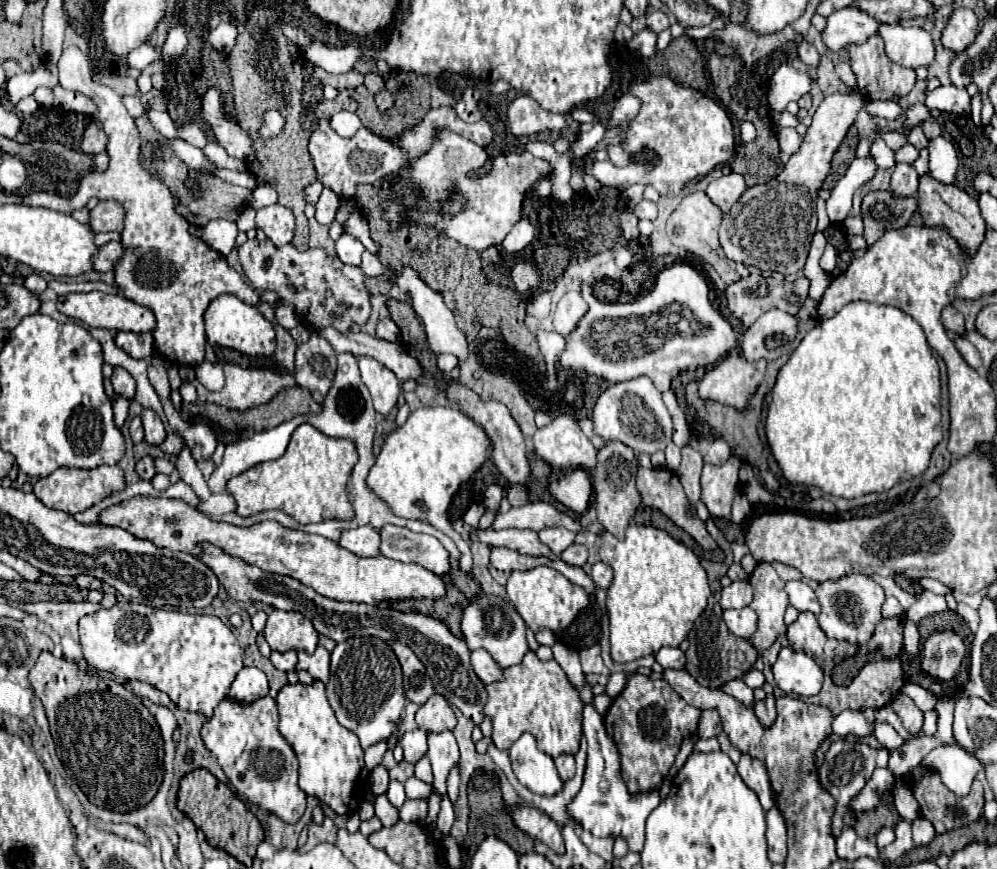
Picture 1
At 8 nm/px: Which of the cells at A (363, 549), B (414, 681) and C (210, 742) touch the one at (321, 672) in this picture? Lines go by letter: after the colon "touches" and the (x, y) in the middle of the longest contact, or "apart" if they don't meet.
A: apart
B: apart
C: apart

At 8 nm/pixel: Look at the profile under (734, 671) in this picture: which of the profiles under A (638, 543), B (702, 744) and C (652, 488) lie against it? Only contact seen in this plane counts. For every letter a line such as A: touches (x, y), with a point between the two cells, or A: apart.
A: touches (707, 601)
B: apart
C: touches (711, 535)

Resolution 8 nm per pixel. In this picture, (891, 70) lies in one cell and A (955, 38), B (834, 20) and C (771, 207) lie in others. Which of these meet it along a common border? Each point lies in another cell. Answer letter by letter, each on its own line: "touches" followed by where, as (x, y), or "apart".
A: apart
B: touches (862, 42)
C: touches (862, 94)

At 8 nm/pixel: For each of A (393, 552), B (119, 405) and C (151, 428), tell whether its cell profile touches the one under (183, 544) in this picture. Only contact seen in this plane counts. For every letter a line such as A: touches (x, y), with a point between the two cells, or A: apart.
A: touches (411, 562)
B: apart
C: apart

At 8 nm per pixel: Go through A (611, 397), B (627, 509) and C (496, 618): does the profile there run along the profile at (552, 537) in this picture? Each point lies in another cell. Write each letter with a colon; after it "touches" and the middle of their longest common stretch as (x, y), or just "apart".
A: apart
B: apart
C: apart

